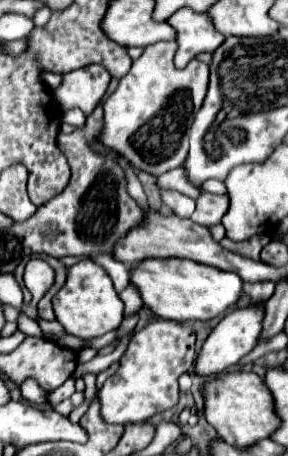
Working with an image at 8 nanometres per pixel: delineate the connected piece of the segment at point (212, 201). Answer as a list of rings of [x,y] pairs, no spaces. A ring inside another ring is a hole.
[[[201,192],[195,202],[197,202],[197,208],[195,208],[191,220],[197,224],[205,224],[205,226],[219,224],[229,208],[227,196],[219,196],[219,194],[211,194],[211,192]]]

